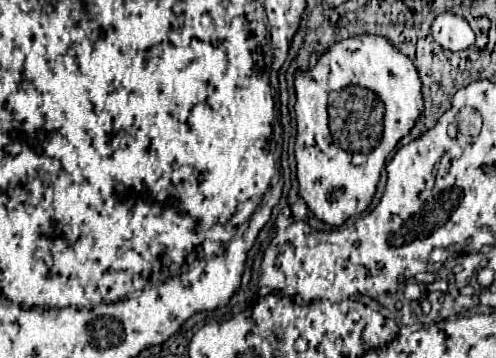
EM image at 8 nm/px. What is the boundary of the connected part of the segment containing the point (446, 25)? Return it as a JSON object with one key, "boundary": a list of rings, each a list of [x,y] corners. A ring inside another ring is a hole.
{"boundary":[[[448,11],[432,21],[432,37],[448,51],[462,51],[474,43],[474,31],[468,21]]]}

